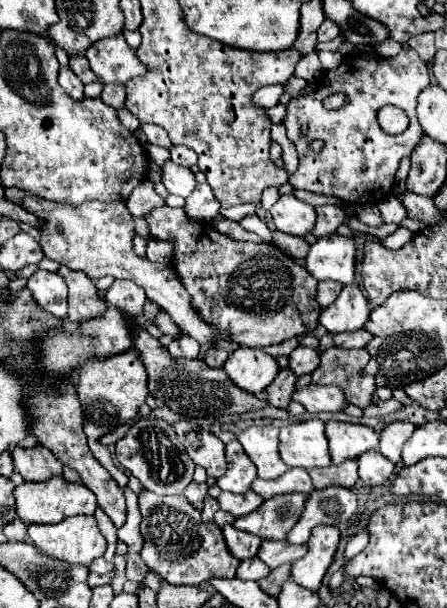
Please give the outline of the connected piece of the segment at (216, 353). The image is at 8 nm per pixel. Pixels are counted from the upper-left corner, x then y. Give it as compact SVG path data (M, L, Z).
M213 348L213 350L209 350L207 354L205 354L205 362L211 366L211 368L221 368L223 364L225 364L225 360L227 360L227 350L223 350L223 348Z

